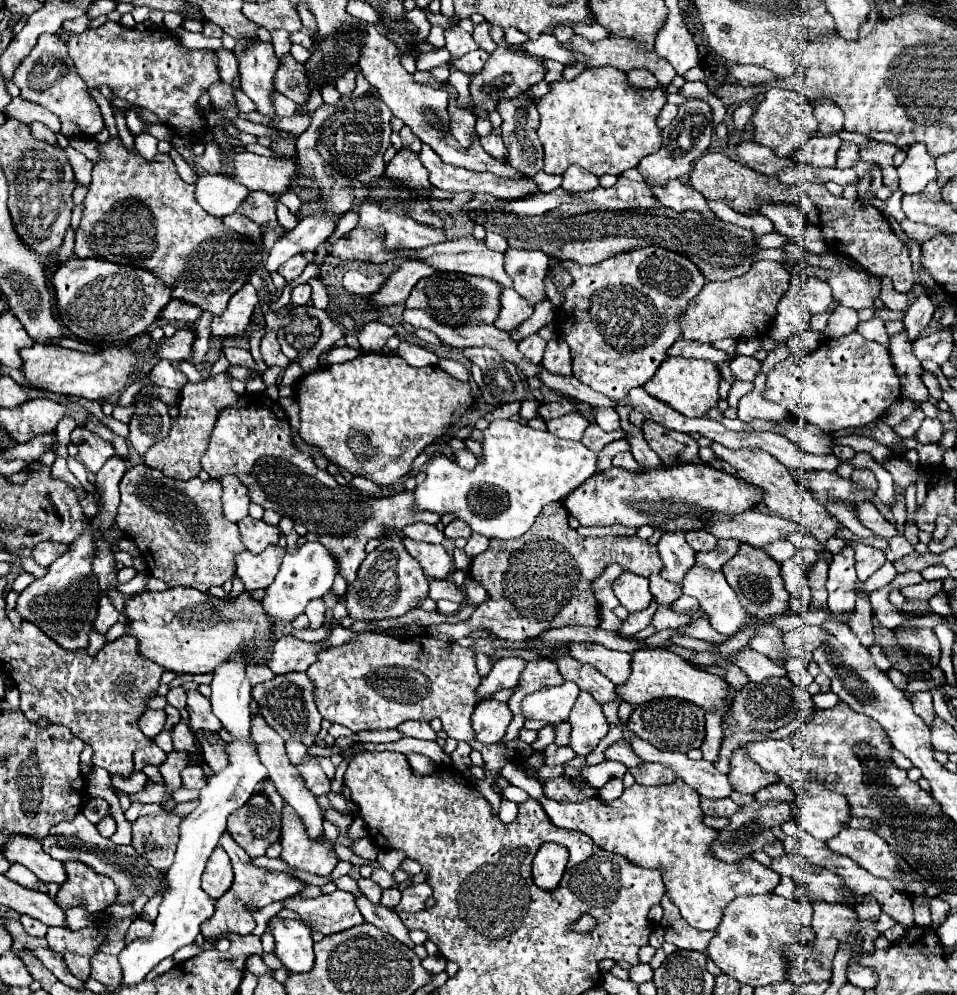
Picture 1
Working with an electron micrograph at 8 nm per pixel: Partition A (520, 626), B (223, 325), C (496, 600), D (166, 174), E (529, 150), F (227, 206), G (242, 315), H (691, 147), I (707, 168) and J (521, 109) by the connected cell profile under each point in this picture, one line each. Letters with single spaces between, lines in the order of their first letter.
A C
B G
D
E J
F
H
I

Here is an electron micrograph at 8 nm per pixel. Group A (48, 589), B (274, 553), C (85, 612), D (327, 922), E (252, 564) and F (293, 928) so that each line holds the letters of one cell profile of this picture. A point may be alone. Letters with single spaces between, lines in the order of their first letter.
A C
B E
D
F

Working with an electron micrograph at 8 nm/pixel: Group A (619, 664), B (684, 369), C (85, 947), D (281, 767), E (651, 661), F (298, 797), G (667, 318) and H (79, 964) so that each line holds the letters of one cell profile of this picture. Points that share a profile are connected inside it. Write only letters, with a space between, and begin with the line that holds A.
A
B
C
D F
E
G
H

